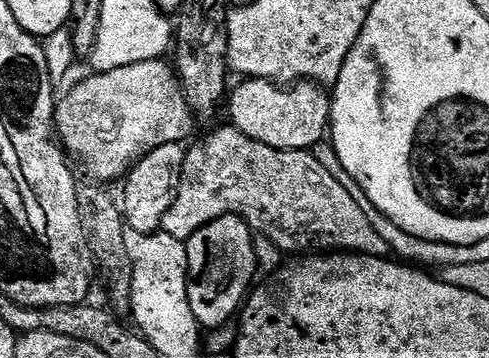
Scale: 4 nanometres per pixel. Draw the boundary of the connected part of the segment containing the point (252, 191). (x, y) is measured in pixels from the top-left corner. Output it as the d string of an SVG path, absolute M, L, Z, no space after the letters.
M219 127L209 130L209 135L201 143L185 150L176 196L170 209L166 209L166 217L162 217L160 222L163 234L186 241L198 229L218 217L239 215L257 236L273 243L281 253L308 253L316 248L381 257L389 254L388 243L382 241L374 225L370 225L366 213L362 213L362 205L358 205L358 201L354 201L354 197L346 193L346 188L312 156L311 151L270 149L270 145L262 145L262 141L246 137L246 133L242 133L237 127Z

